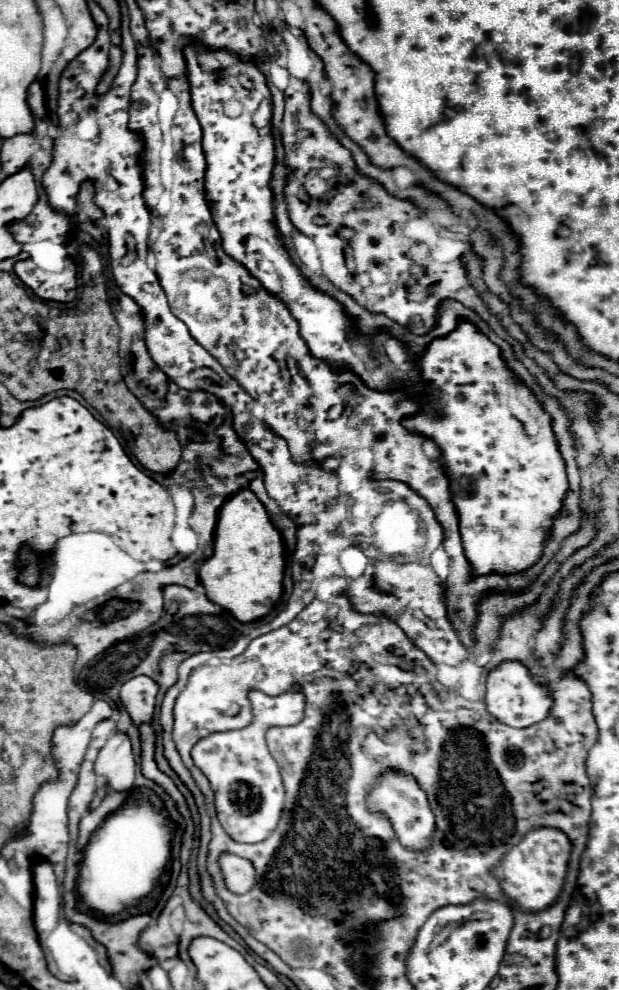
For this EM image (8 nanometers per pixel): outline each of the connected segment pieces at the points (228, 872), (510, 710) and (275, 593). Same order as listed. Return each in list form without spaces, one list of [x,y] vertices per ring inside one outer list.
[[[224,853],[220,857],[220,867],[232,893],[248,893],[256,885],[256,869],[248,859]]]
[[[502,661],[498,663],[486,677],[486,697],[484,697],[486,709],[490,715],[494,715],[500,723],[506,723],[516,729],[530,727],[550,715],[552,709],[552,691],[538,683],[526,665],[520,661]]]
[[[250,489],[232,495],[220,509],[214,555],[200,567],[200,583],[212,603],[228,609],[240,623],[266,617],[282,595],[284,545],[280,531],[272,525],[268,511]]]

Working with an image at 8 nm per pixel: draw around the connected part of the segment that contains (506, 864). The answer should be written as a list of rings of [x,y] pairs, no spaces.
[[[536,827],[518,845],[504,853],[504,857],[492,867],[492,875],[498,879],[502,893],[518,903],[522,911],[538,913],[558,901],[564,887],[570,851],[572,843],[564,831],[554,827]]]

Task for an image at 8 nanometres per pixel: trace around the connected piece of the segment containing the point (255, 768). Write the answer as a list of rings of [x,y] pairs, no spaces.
[[[292,689],[278,697],[250,691],[248,697],[254,709],[254,721],[248,727],[240,731],[212,733],[210,737],[200,739],[192,749],[194,763],[212,783],[218,819],[226,833],[238,843],[264,841],[278,825],[284,807],[284,785],[280,777],[280,767],[266,747],[264,733],[274,725],[290,725],[302,721],[306,705],[304,695],[298,689]]]

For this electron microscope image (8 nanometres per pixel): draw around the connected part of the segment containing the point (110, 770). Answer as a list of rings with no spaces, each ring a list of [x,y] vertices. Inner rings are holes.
[[[112,731],[104,749],[96,759],[96,773],[108,779],[110,789],[128,791],[134,785],[136,761],[132,753],[132,741],[122,731]]]

